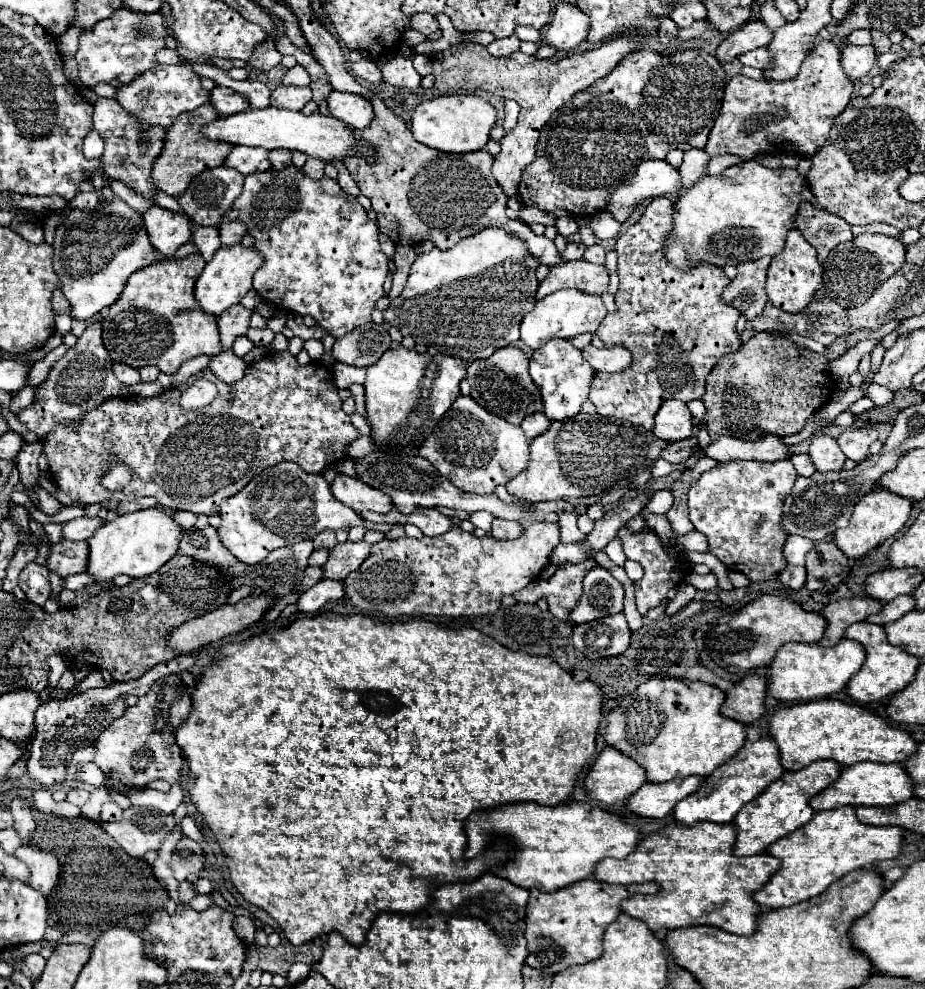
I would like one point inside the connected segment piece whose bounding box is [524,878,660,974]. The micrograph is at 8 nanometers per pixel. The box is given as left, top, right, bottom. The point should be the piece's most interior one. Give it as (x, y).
(563, 928)

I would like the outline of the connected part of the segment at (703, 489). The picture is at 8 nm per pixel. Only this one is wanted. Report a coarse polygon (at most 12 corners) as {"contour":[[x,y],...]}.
{"contour":[[790,460],[718,464],[688,492],[710,554],[752,582],[786,568]]}

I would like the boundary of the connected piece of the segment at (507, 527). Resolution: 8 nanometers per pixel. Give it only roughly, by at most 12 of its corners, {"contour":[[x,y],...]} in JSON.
{"contour":[[496,518],[492,536],[500,540],[516,540],[524,534],[518,522]]}

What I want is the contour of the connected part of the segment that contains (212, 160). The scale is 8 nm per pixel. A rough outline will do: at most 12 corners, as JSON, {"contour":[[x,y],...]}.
{"contour":[[208,104],[182,112],[152,164],[158,190],[178,196],[198,172],[222,166],[232,144],[198,132]]}

